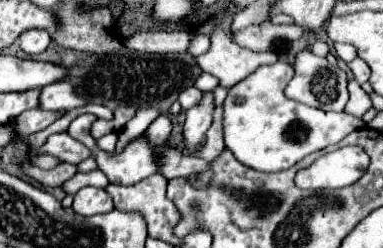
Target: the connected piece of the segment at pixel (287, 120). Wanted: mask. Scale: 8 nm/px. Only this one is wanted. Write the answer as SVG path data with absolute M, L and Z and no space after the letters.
M276 61L254 71L250 77L234 85L224 99L224 143L226 149L246 167L256 171L274 173L290 169L308 153L320 151L328 145L340 143L348 133L366 127L366 123L348 113L330 113L322 109L310 109L304 103L292 101L284 95L284 87L292 79L294 71L290 63Z

